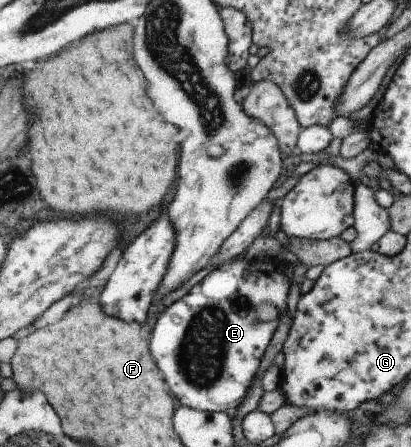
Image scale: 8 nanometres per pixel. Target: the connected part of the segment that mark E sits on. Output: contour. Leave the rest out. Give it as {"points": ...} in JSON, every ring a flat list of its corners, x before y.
{"points":[[247,261,227,262,212,271,206,278,180,300,175,302,160,317,155,326,151,348,157,363,183,406,207,410,208,412,230,412,237,409,237,405,245,399,251,379,261,365,261,359,267,345,275,333,278,320,259,321,257,307,265,303,273,303,283,314,287,311,287,291,289,283,285,275,273,268,269,263]]}

